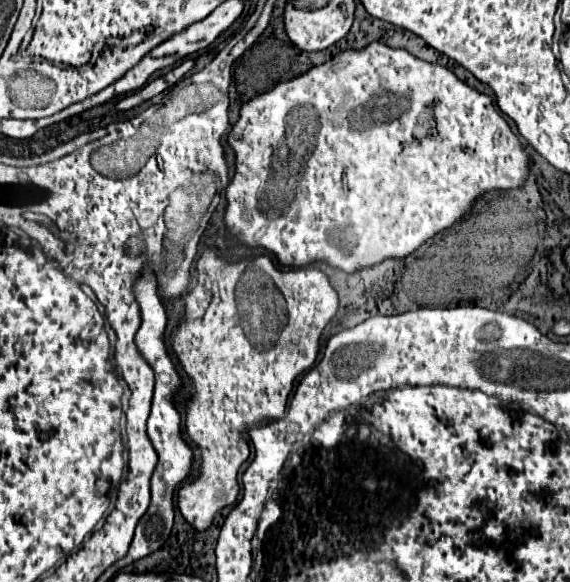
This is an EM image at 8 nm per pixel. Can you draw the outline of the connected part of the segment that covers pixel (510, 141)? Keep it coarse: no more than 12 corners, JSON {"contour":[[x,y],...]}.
{"contour":[[371,42],[241,106],[227,244],[355,274],[529,154]]}

